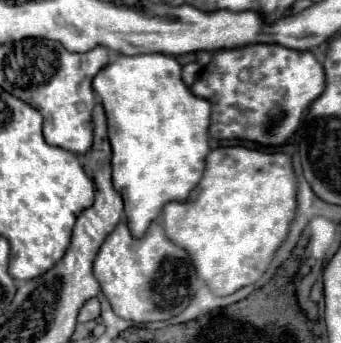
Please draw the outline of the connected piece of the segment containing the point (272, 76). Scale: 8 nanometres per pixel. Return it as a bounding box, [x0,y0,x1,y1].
[191,44,325,146]

